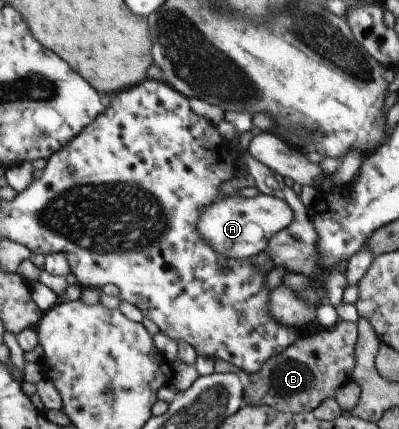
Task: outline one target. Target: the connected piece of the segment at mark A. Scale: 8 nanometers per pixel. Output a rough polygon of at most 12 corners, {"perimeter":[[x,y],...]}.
{"perimeter":[[267,192],[222,198],[198,232],[231,259],[267,252],[293,210]]}

